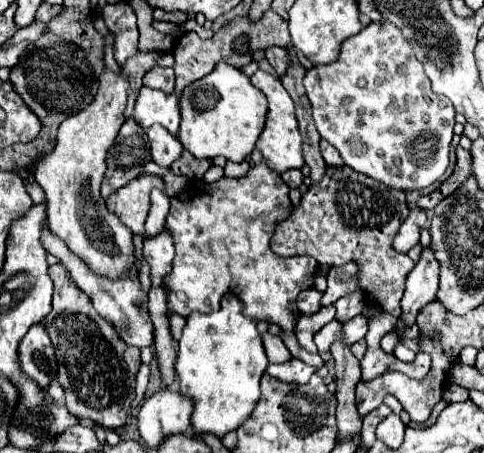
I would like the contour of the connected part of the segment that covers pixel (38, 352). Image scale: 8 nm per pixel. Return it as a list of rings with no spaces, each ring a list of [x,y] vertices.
[[[44,323],[34,325],[20,343],[20,367],[40,387],[48,387],[56,379],[56,357]]]

